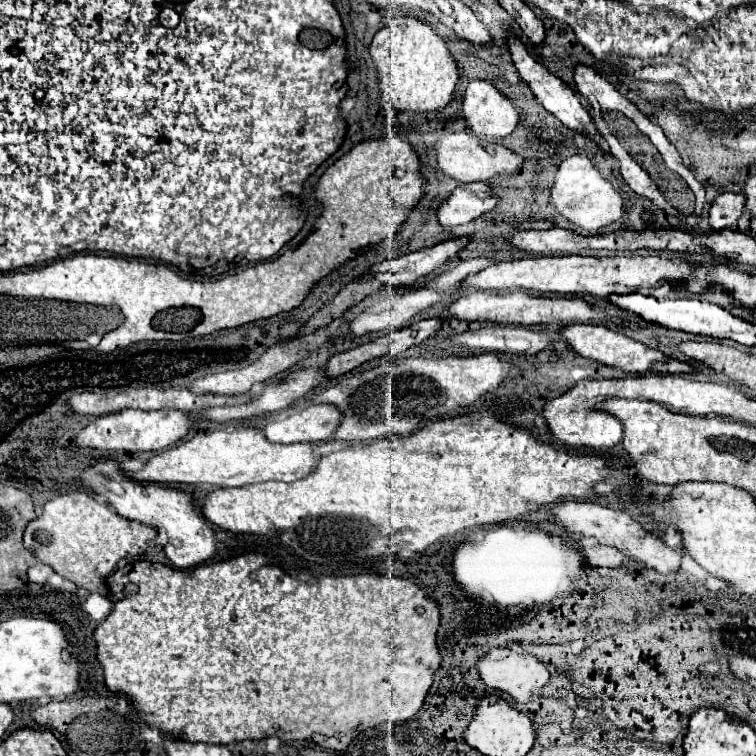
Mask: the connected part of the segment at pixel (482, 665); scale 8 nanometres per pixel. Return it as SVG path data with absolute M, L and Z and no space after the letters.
M494 648L492 652L488 652L488 656L478 660L478 670L480 670L480 678L490 688L508 692L516 702L522 702L522 704L528 704L534 696L538 696L540 690L550 680L550 672L548 672L544 662L540 662L532 654L518 654L510 648Z

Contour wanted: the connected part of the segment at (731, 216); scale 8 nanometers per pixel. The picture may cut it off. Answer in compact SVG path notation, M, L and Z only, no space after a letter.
M724 192L718 198L714 198L708 210L710 230L722 230L734 226L744 210L744 202L746 202L744 194L732 194L732 192Z

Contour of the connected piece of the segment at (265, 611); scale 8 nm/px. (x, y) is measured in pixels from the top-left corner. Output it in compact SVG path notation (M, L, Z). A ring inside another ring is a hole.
M248 552L230 560L200 564L192 570L178 570L164 564L136 560L116 570L112 576L108 576L106 582L114 592L114 610L94 632L98 660L104 666L106 686L112 692L128 694L146 724L160 728L162 734L182 736L184 740L192 742L230 744L242 740L264 740L264 736L278 736L280 740L312 740L324 748L342 752L360 732L368 728L384 722L404 722L412 718L420 710L432 686L432 676L442 664L442 656L436 646L436 632L440 626L438 602L428 598L414 582L398 576L320 576L318 582L302 572L288 574L282 568L270 564L268 556Z

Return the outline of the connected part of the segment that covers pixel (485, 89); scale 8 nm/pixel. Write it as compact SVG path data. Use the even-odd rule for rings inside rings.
M484 80L468 84L464 92L464 118L474 134L488 138L504 138L520 124L514 100Z

